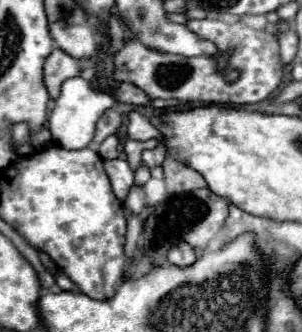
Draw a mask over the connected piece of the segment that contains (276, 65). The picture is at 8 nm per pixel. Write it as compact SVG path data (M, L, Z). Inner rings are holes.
M191 19L187 21L187 27L199 35L201 39L207 39L215 43L217 53L213 57L183 57L183 55L171 55L171 53L161 53L155 49L145 47L137 37L131 37L125 41L125 45L115 53L115 79L117 81L129 81L143 89L151 99L175 99L181 103L197 101L197 103L227 103L227 105L249 105L249 103L259 103L269 99L269 95L281 85L283 81L283 63L281 59L277 61L277 39L273 33L261 29L251 29L241 21L221 21L221 19ZM225 57L227 67L223 71L217 69L217 59ZM229 71L239 71L239 79L229 83L227 73Z

